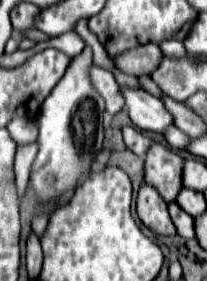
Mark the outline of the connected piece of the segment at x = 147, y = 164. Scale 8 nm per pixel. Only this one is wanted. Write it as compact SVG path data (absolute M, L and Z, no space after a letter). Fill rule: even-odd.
M154 142L144 160L144 182L154 186L166 202L174 202L182 188L182 156Z

